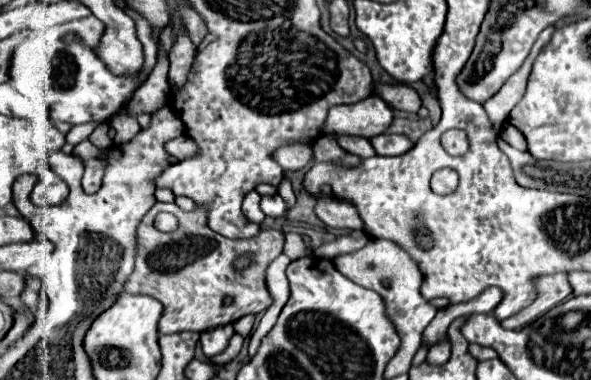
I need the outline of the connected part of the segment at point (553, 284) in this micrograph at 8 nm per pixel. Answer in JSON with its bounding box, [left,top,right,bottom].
[502,274,572,330]

